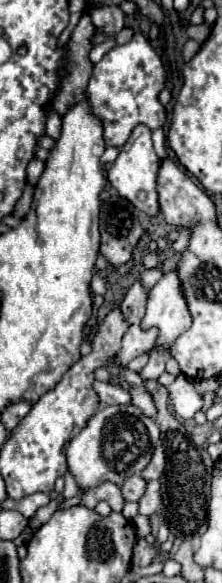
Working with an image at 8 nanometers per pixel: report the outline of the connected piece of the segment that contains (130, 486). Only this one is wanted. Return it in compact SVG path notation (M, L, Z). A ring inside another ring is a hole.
M132 475L132 477L128 477L128 481L122 483L120 491L126 501L138 501L144 493L144 487L146 487L146 481L140 475Z

